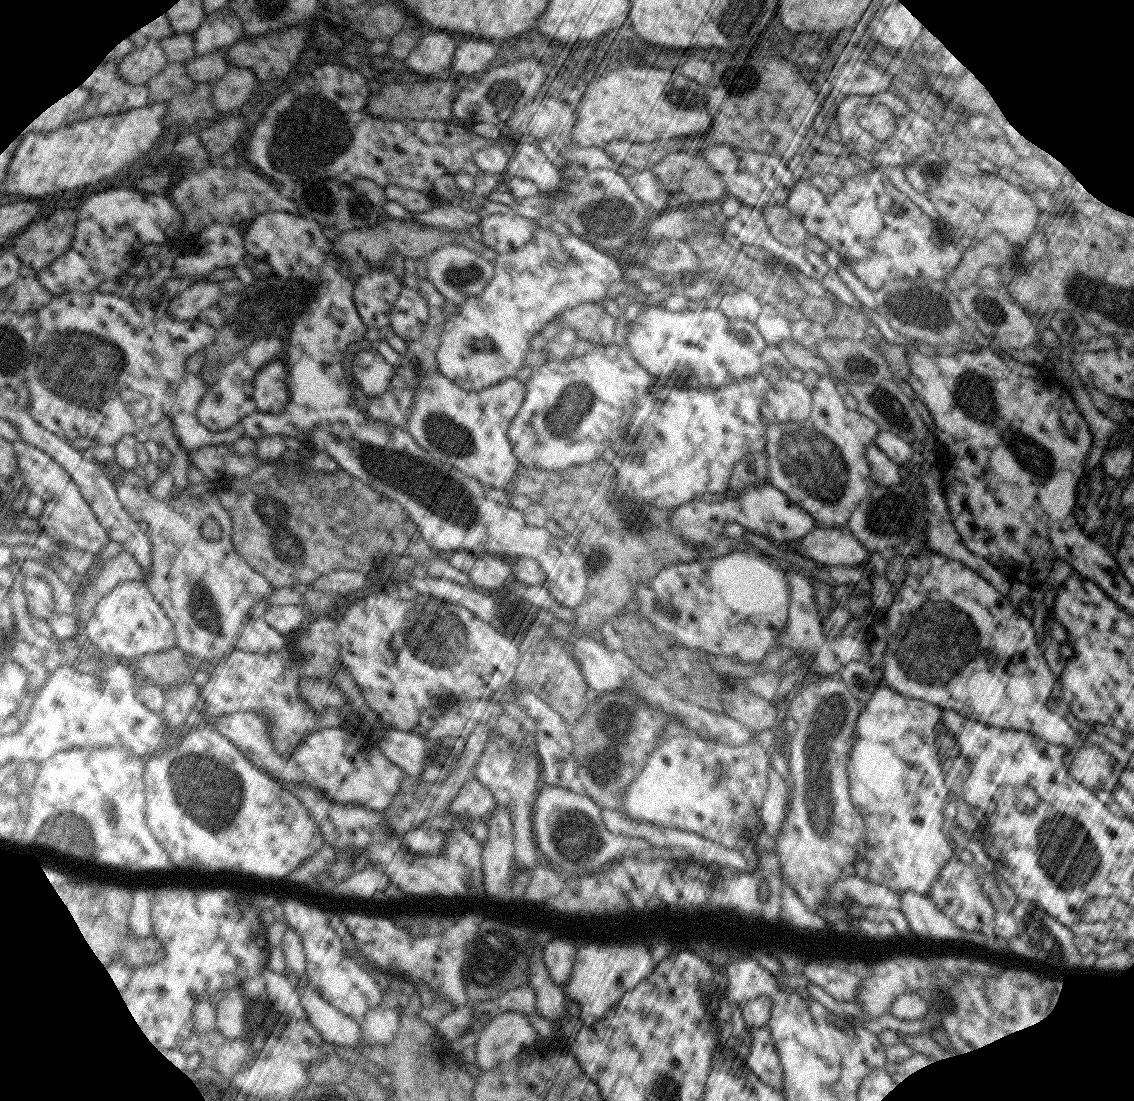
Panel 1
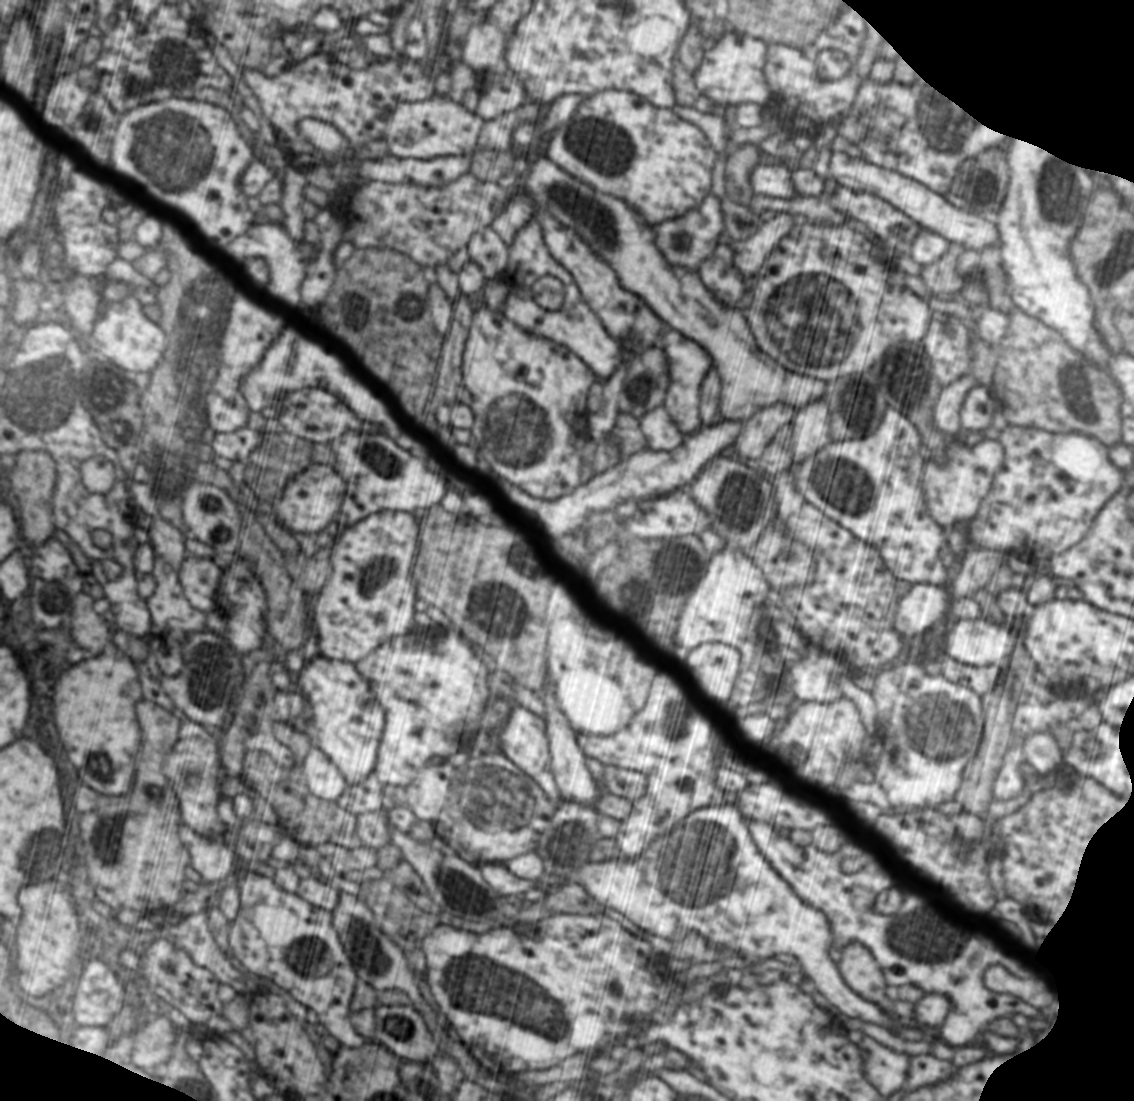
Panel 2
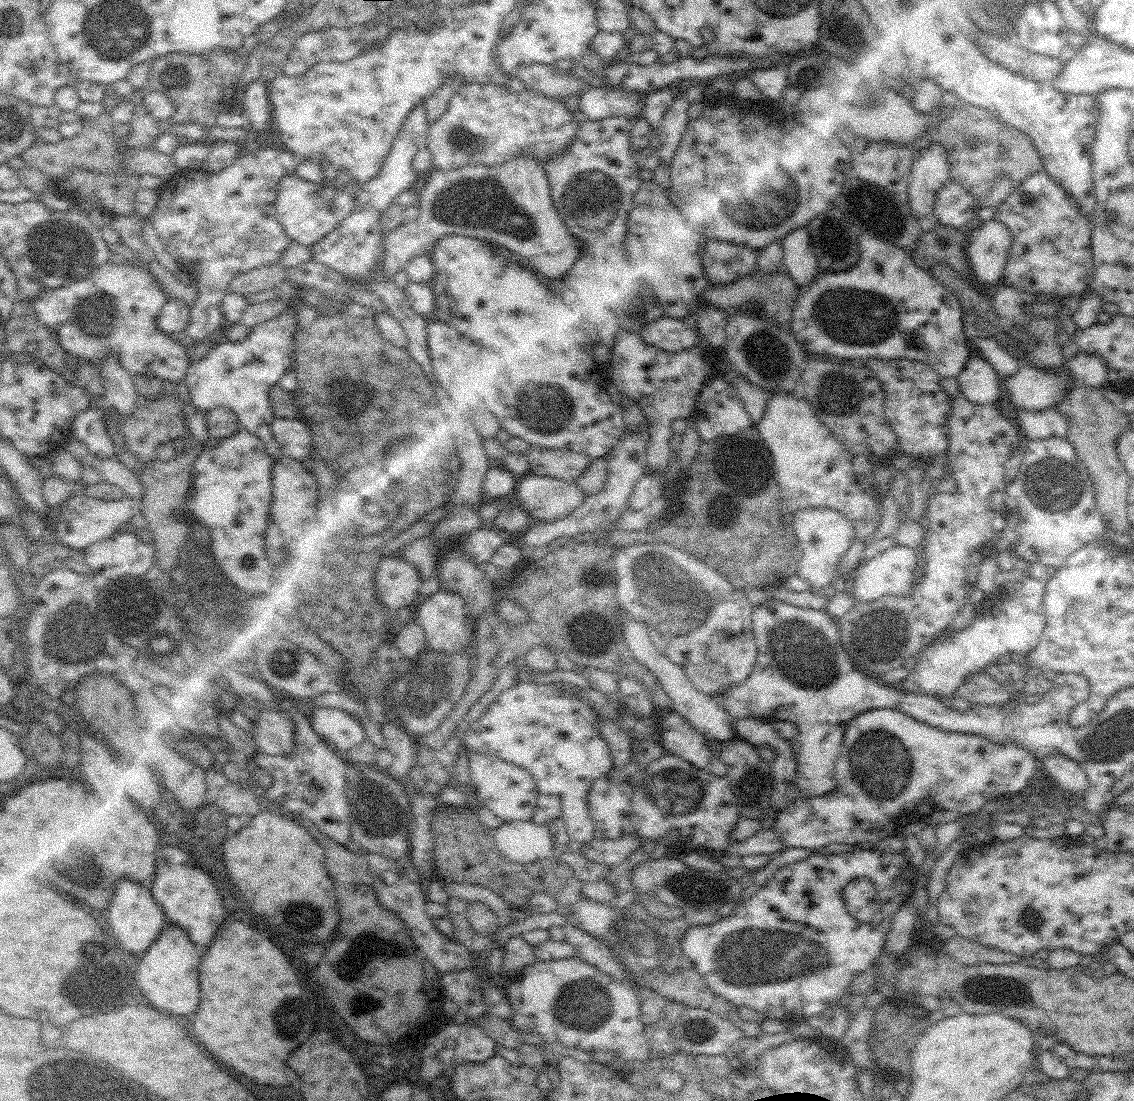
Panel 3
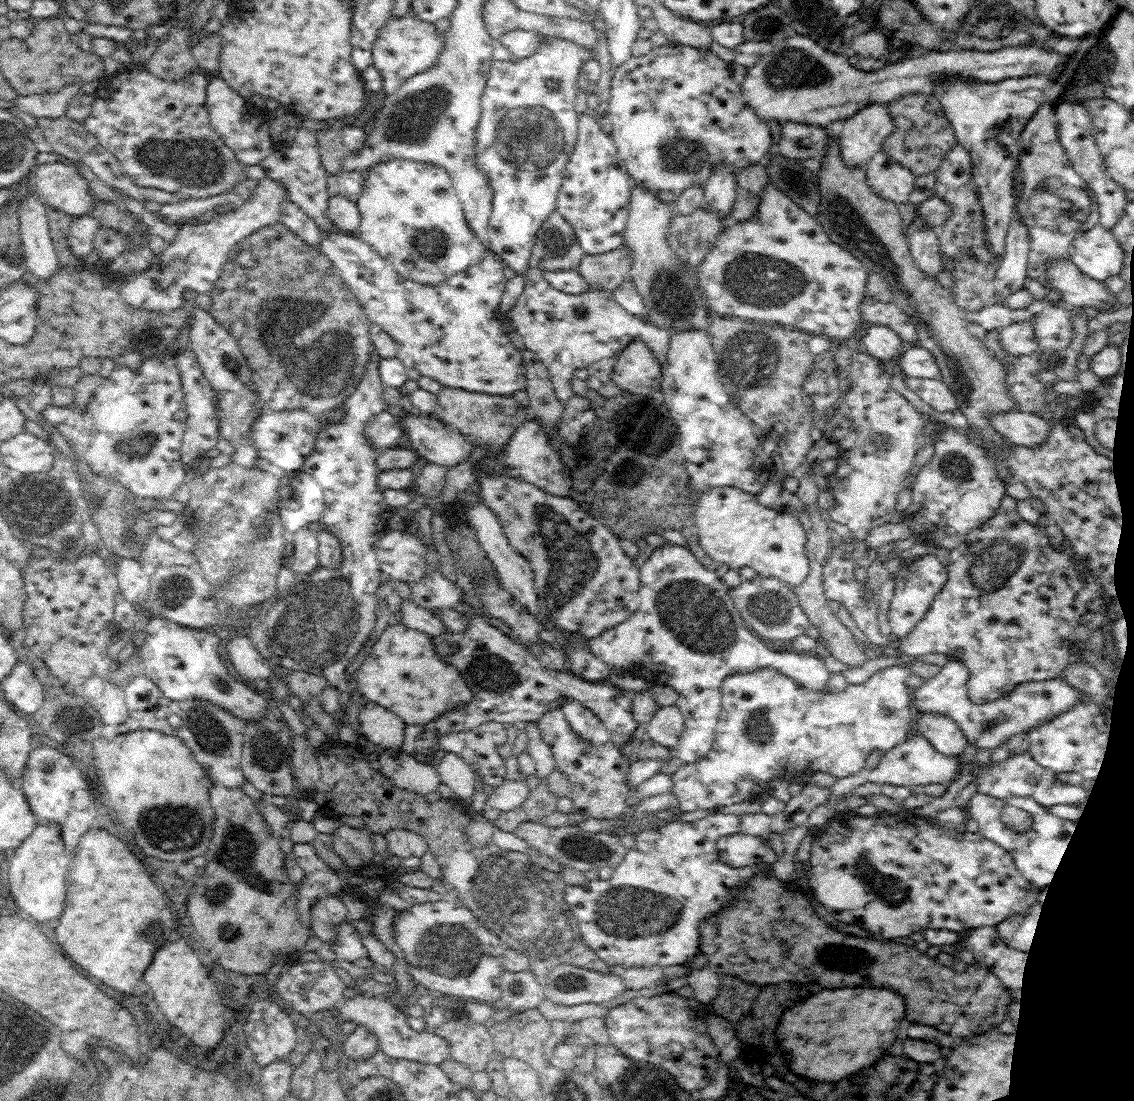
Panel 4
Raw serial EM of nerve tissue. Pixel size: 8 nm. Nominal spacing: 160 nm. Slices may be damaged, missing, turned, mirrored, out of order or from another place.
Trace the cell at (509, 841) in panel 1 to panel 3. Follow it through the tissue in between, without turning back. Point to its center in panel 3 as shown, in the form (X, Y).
(626, 462)

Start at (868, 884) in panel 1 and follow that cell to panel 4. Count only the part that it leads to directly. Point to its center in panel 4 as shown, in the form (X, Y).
(1010, 605)

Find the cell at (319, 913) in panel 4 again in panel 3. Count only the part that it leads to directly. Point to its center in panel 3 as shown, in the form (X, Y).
(391, 888)

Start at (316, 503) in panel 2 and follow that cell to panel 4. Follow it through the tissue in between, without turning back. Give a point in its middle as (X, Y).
(301, 503)

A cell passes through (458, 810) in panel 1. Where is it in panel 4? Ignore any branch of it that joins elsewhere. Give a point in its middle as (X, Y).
(595, 192)

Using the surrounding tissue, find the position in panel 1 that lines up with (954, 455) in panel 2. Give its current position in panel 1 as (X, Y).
(596, 977)

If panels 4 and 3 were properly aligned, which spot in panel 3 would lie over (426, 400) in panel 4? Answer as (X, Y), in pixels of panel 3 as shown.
(523, 459)

